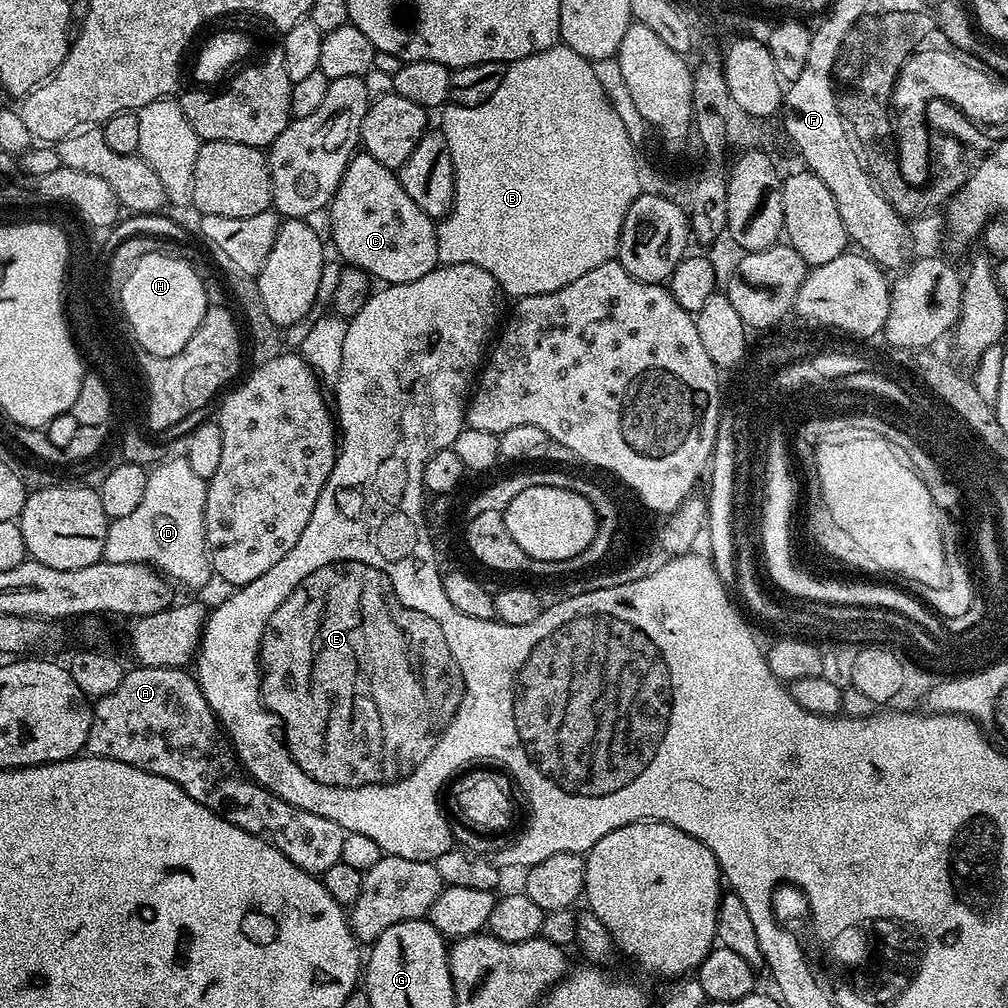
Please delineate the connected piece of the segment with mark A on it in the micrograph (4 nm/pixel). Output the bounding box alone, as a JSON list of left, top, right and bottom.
[86,667,346,874]

